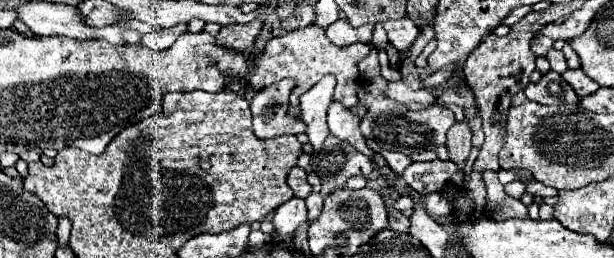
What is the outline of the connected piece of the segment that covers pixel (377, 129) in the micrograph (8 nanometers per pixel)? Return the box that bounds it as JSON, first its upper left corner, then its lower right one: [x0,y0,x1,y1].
[358,76,456,154]

